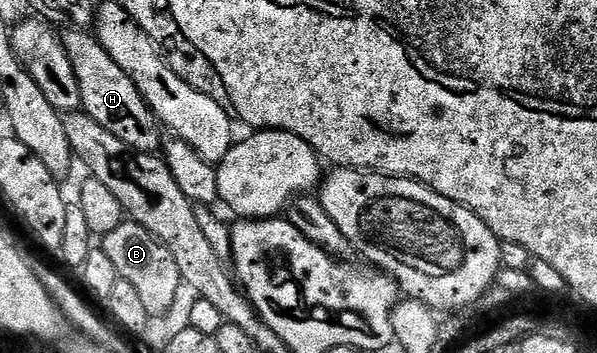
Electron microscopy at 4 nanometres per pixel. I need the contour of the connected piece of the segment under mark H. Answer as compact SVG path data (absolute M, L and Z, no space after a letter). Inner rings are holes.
M70 28L65 32L67 34L61 35L62 44L72 60L72 68L80 84L82 110L85 114L122 140L130 152L157 151L160 123L151 112L144 96L140 96L136 84L132 84L128 72L124 72L124 68L120 68L120 64L116 64L116 60L108 56L106 49L89 29Z

